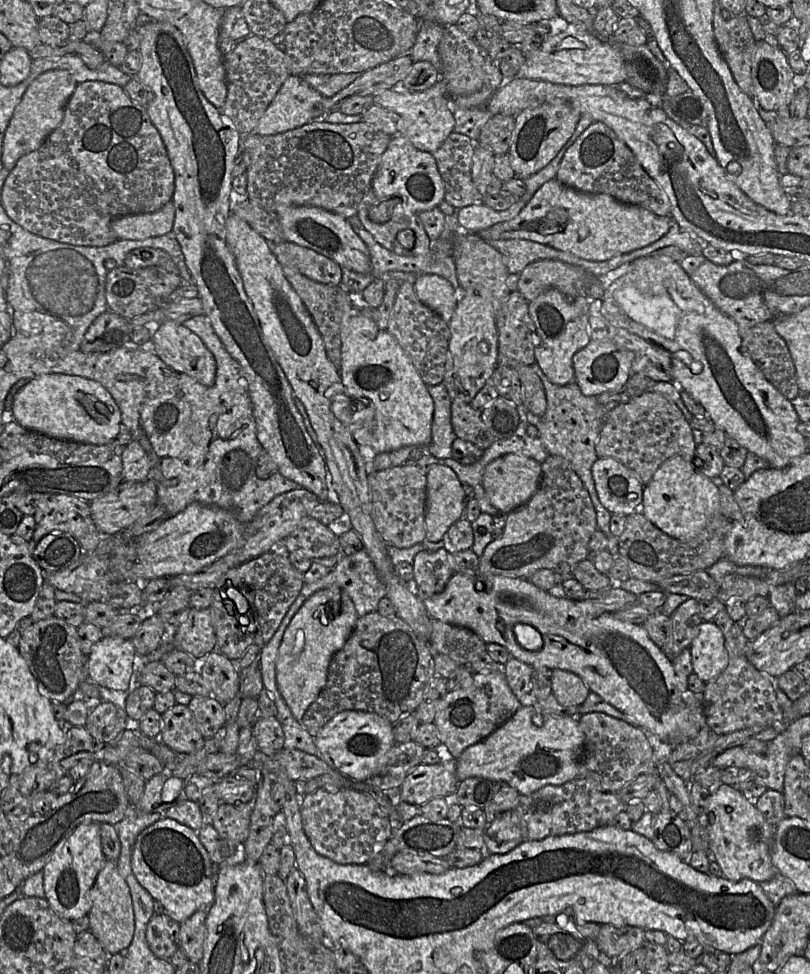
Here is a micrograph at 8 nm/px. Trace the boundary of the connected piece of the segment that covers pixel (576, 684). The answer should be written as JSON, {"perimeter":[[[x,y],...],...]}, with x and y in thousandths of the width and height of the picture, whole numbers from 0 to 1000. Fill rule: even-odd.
{"perimeter":[[[694,687],[681,688],[680,709],[689,722],[699,726],[715,726],[728,710],[714,693]]]}

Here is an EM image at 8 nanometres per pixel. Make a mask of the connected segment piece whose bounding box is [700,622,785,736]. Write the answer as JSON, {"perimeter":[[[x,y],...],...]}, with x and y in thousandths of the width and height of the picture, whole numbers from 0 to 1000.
{"perimeter":[[[907,639],[894,654],[899,683],[885,696],[869,703],[864,714],[875,749],[891,756],[928,745],[969,741],[957,708],[947,695],[949,693],[936,689],[922,677],[923,657],[916,649],[915,639]]]}

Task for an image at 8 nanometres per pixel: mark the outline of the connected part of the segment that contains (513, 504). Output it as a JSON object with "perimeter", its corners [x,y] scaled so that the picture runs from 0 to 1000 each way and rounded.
{"perimeter":[[[625,466],[605,474],[596,486],[596,500],[607,520],[617,525],[617,528],[627,528],[638,524],[662,506],[665,501],[669,488],[668,477],[659,471],[643,466]]]}

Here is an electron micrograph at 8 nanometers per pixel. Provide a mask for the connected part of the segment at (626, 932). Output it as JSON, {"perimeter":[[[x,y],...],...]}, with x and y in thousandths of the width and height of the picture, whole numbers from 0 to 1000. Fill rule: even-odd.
{"perimeter":[[[742,950],[736,968],[741,977],[754,984],[764,984],[795,971],[795,958],[795,954],[785,951]]]}

